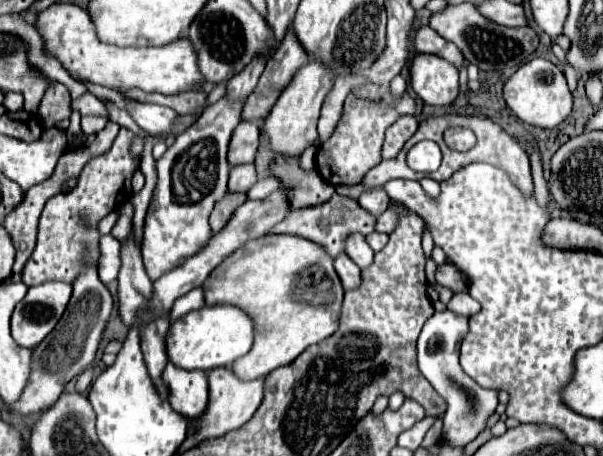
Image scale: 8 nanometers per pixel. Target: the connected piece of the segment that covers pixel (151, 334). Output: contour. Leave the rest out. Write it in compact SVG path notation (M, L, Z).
M169 316L159 318L159 322L155 322L155 326L147 326L147 330L143 330L145 334L143 334L143 346L141 346L147 372L155 384L155 390L159 392L159 396L163 400L167 400L167 396L169 396L167 386L163 384L163 370L169 362L167 348L165 348L167 330L169 330Z

